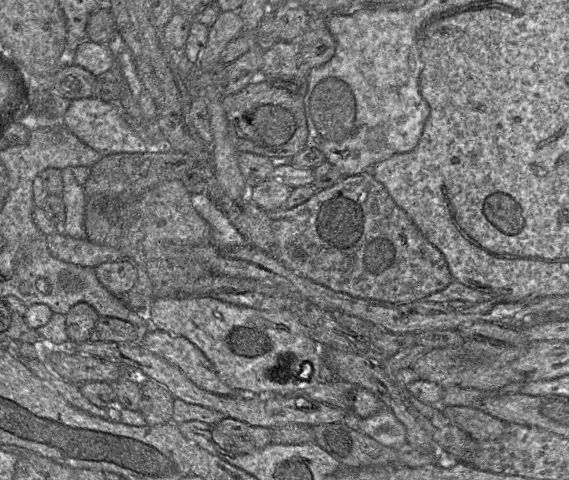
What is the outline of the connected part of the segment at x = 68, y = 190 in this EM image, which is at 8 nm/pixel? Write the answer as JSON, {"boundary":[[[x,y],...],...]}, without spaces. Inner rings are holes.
{"boundary":[[[73,167],[61,171],[63,191],[61,199],[65,206],[65,221],[59,230],[75,239],[85,239],[84,226],[86,196],[83,186],[79,185],[73,174]]]}

